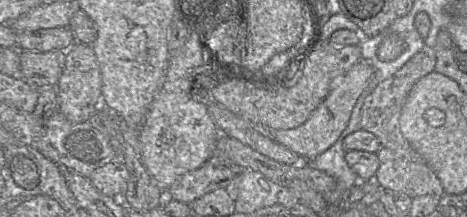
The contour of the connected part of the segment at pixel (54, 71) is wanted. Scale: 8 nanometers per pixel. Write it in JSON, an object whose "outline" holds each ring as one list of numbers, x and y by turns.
{"outline":[[20,51,22,78,37,89,54,87,62,75,66,51]]}

